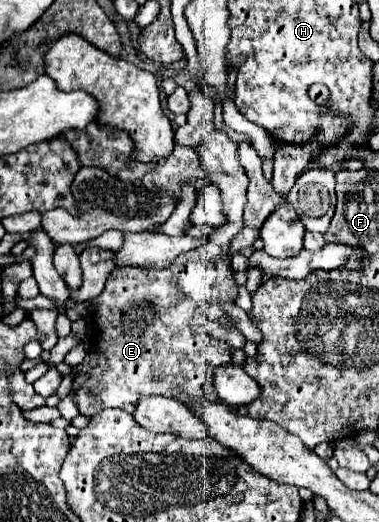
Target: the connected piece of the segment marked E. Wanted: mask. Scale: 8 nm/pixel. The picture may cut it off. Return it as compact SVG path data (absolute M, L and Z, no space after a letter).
M214 127L214 131L200 141L196 151L204 167L210 171L212 181L222 191L228 225L224 225L222 229L214 229L214 233L206 239L206 243L200 249L182 253L166 269L144 269L144 267L112 269L112 273L106 279L106 287L102 295L92 299L94 303L98 303L98 309L92 315L92 347L86 359L78 365L78 375L74 377L74 385L72 385L72 397L82 415L96 415L108 407L134 413L134 405L138 403L138 397L142 395L176 397L176 387L180 387L184 393L192 395L198 401L218 399L214 393L212 375L218 365L232 363L230 345L216 341L214 337L208 335L208 331L204 329L204 321L206 321L204 311L214 303L222 305L226 301L234 301L236 297L238 285L232 279L232 267L226 265L222 257L226 257L230 237L234 237L234 233L238 233L238 229L242 227L242 209L246 203L248 177L242 165L238 165L236 143L228 137L226 131Z

